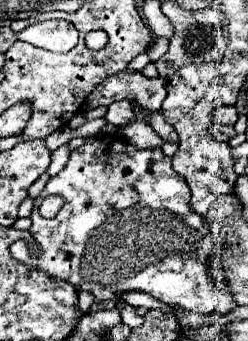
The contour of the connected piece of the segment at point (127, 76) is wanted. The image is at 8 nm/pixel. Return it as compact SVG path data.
M123 69L115 75L105 77L105 81L99 83L91 91L91 95L87 95L85 107L93 109L99 105L111 105L121 99L133 99L143 109L157 113L165 99L165 79L163 77L149 79L139 71Z

